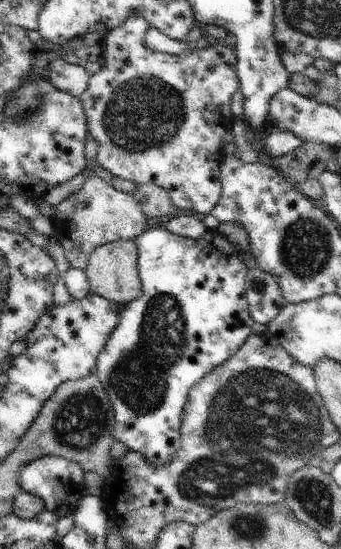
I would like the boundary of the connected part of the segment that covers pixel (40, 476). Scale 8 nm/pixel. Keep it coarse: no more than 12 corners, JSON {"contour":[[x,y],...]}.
{"contour":[[48,455],[21,470],[19,487],[60,520],[85,494],[85,470]]}

